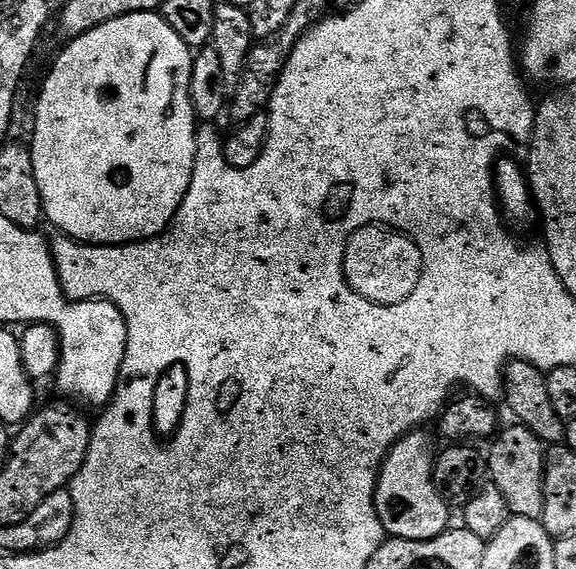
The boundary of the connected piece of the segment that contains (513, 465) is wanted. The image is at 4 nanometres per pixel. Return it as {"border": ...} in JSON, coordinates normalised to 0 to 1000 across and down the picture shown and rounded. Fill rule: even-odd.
{"border":[[[891,747],[877,757],[866,756],[856,766],[847,800],[847,842],[882,880],[887,907],[901,905],[918,912],[939,914],[944,880],[941,879],[941,824],[948,817],[944,782],[917,752]]]}

